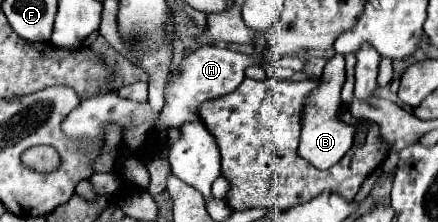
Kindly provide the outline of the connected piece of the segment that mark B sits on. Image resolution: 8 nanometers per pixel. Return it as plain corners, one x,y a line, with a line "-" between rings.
335,55
323,69
319,87
311,93
309,103
303,113
303,133
299,143
299,155
307,159
317,169
329,169
341,161
341,157
353,145
353,127
337,119
337,111
341,107
341,87
345,83
345,59
343,55

